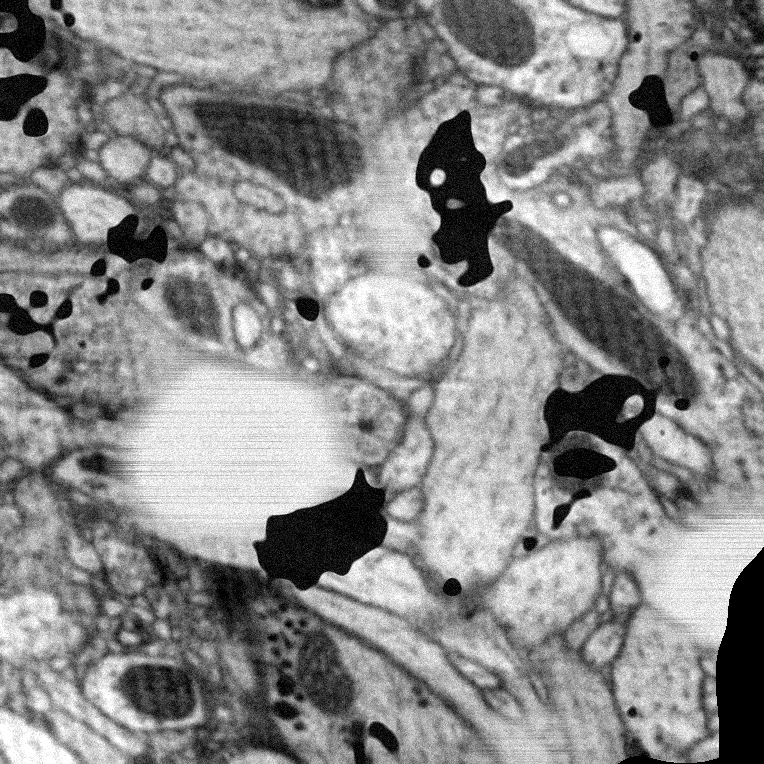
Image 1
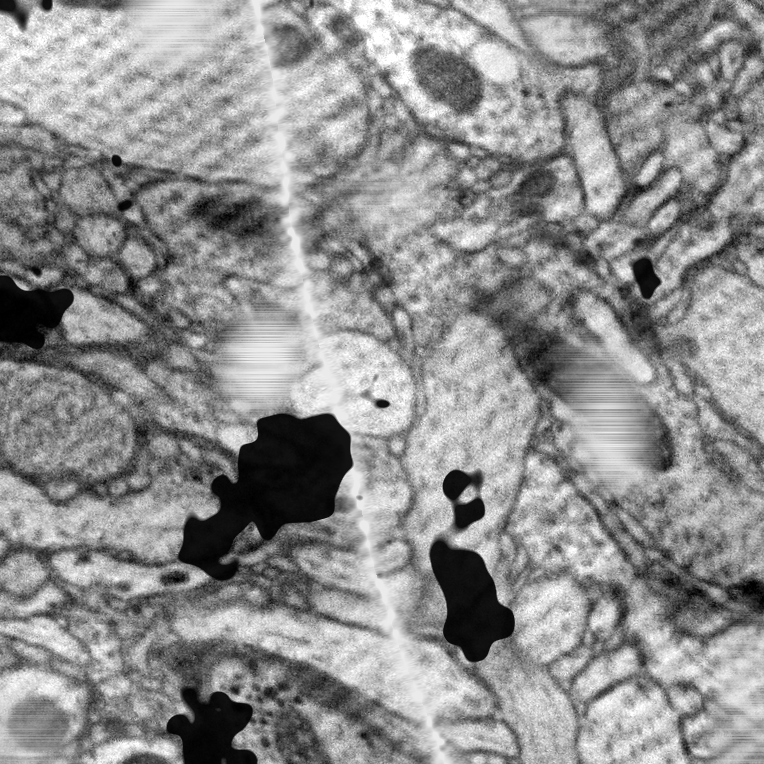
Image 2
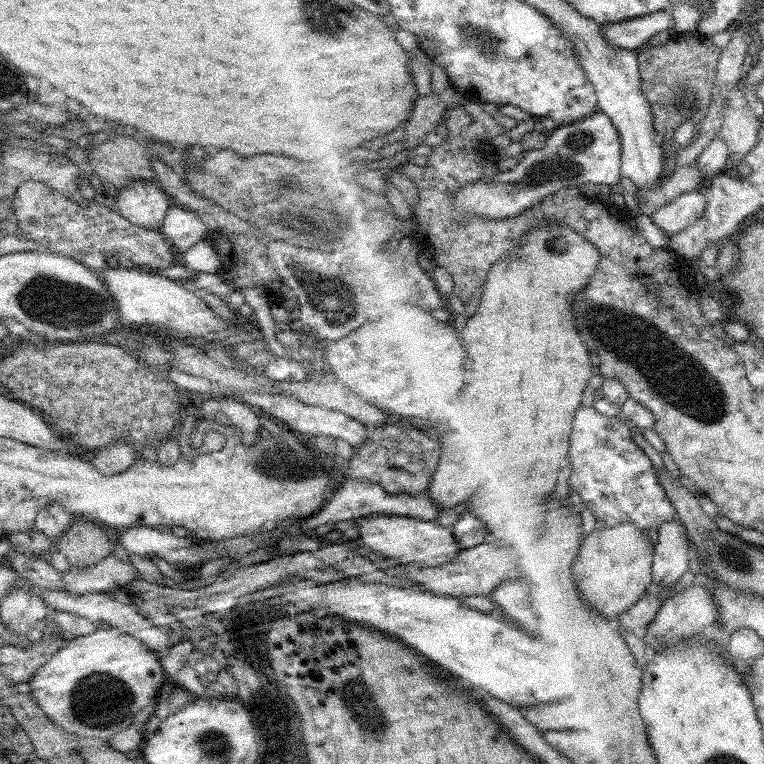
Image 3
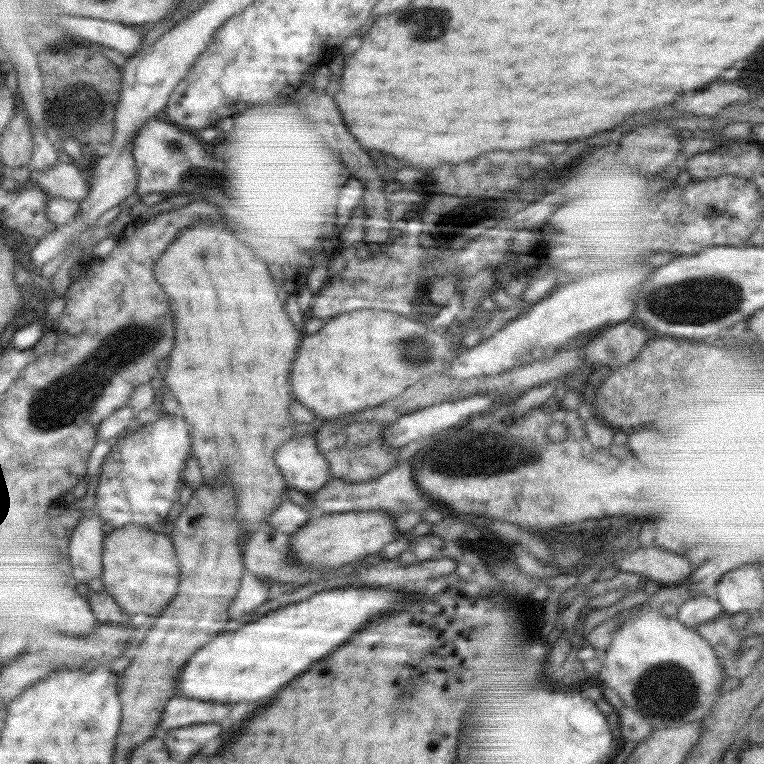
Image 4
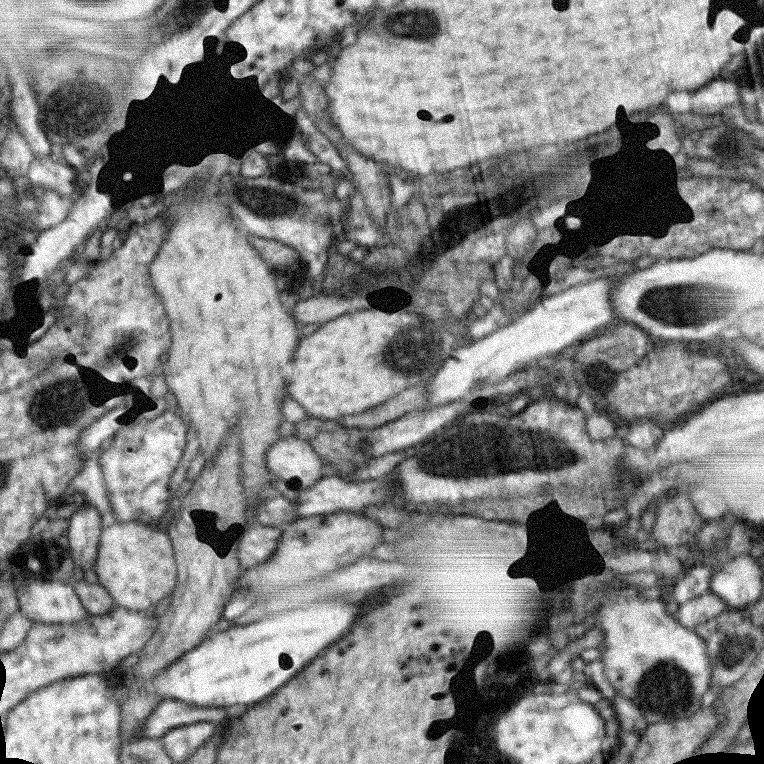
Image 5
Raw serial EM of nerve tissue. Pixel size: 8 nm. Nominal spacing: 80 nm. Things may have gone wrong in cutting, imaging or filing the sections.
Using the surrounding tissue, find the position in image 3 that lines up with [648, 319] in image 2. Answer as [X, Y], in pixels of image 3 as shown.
[690, 273]

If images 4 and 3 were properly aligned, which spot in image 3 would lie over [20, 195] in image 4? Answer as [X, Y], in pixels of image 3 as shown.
[739, 187]

